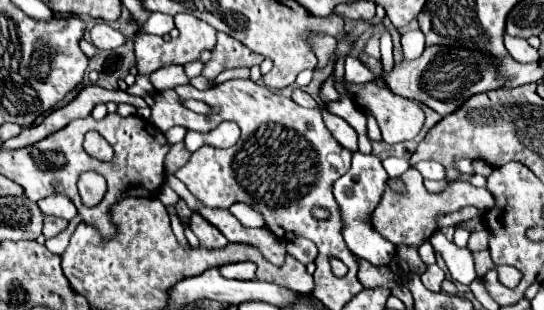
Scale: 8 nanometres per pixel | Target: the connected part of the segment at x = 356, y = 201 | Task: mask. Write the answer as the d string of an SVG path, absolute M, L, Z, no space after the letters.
M354 152L352 154L352 168L342 178L338 178L334 184L334 196L336 196L336 202L340 204L340 212L344 218L344 232L342 234L344 234L348 250L352 254L376 264L376 266L386 266L394 258L394 246L372 228L370 220L366 220L366 218L370 218L374 208L378 206L386 180L388 180L388 174L382 168L382 162L374 154Z

